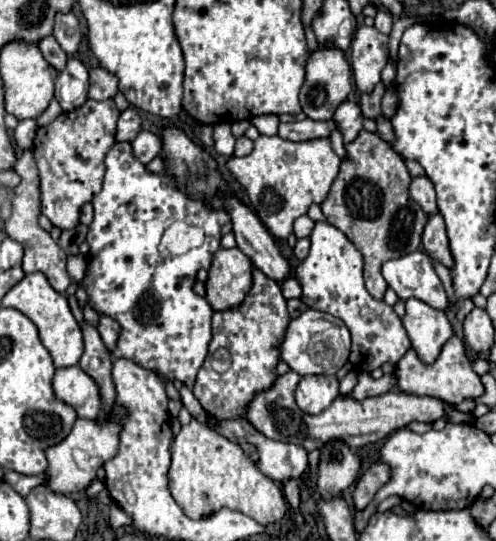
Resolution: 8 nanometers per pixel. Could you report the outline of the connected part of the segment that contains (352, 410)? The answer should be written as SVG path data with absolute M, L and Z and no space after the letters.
M290 370L288 374L280 376L270 390L254 396L254 400L248 406L246 420L258 432L262 432L266 438L288 442L288 444L298 444L298 446L304 446L308 452L322 448L334 440L340 440L340 442L348 444L350 448L360 448L364 444L372 444L372 442L386 438L388 434L392 434L398 428L404 428L412 420L434 422L434 420L442 418L444 414L448 414L448 420L456 422L456 424L472 422L470 414L450 410L448 404L442 402L440 398L416 396L416 394L406 394L406 392L398 392L398 390L390 390L388 394L382 394L376 398L364 398L364 400L355 400L339 395L324 412L304 414L296 406L294 390L296 390L294 370Z

